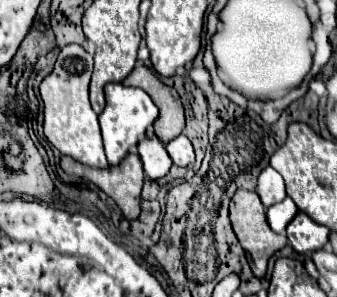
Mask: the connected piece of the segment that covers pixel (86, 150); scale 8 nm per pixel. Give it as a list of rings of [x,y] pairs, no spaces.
[[[68,44],[60,50],[54,70],[40,84],[40,96],[44,102],[44,136],[62,154],[72,156],[86,166],[106,168],[108,160],[104,156],[98,114],[92,110],[88,98],[91,76],[92,54],[78,44]]]

